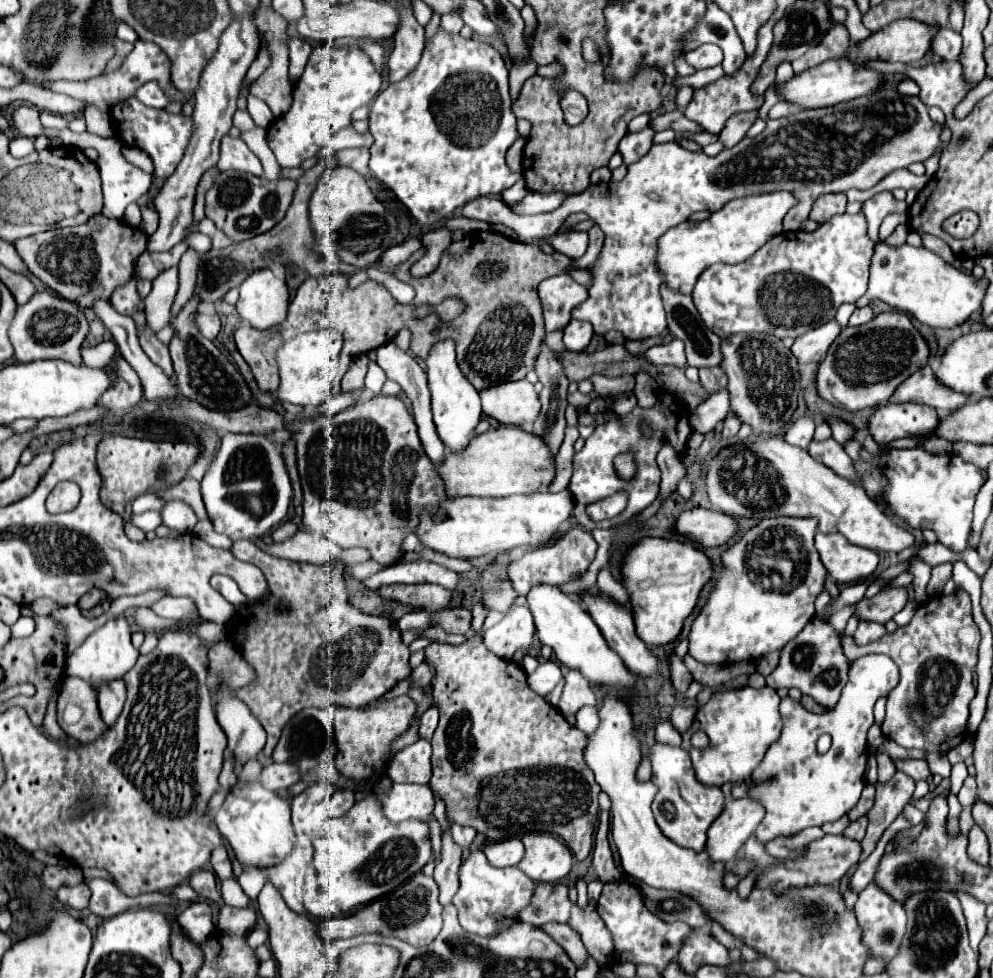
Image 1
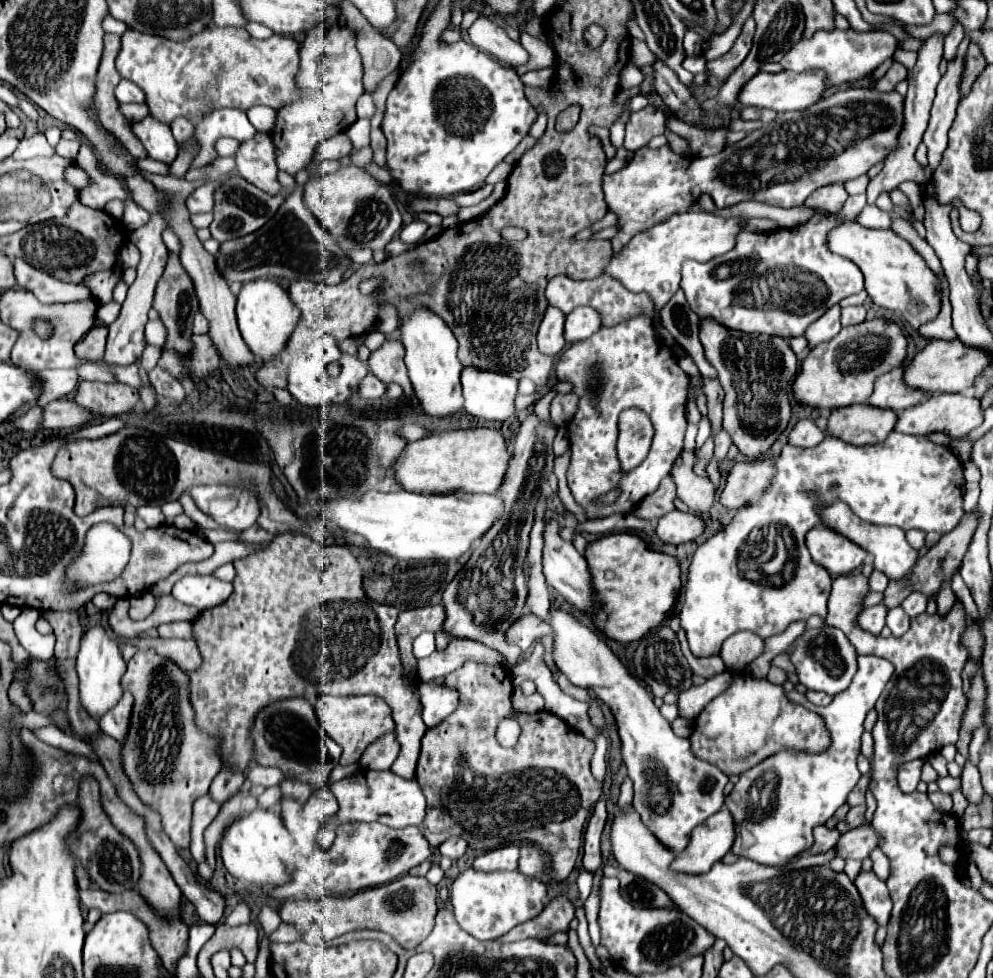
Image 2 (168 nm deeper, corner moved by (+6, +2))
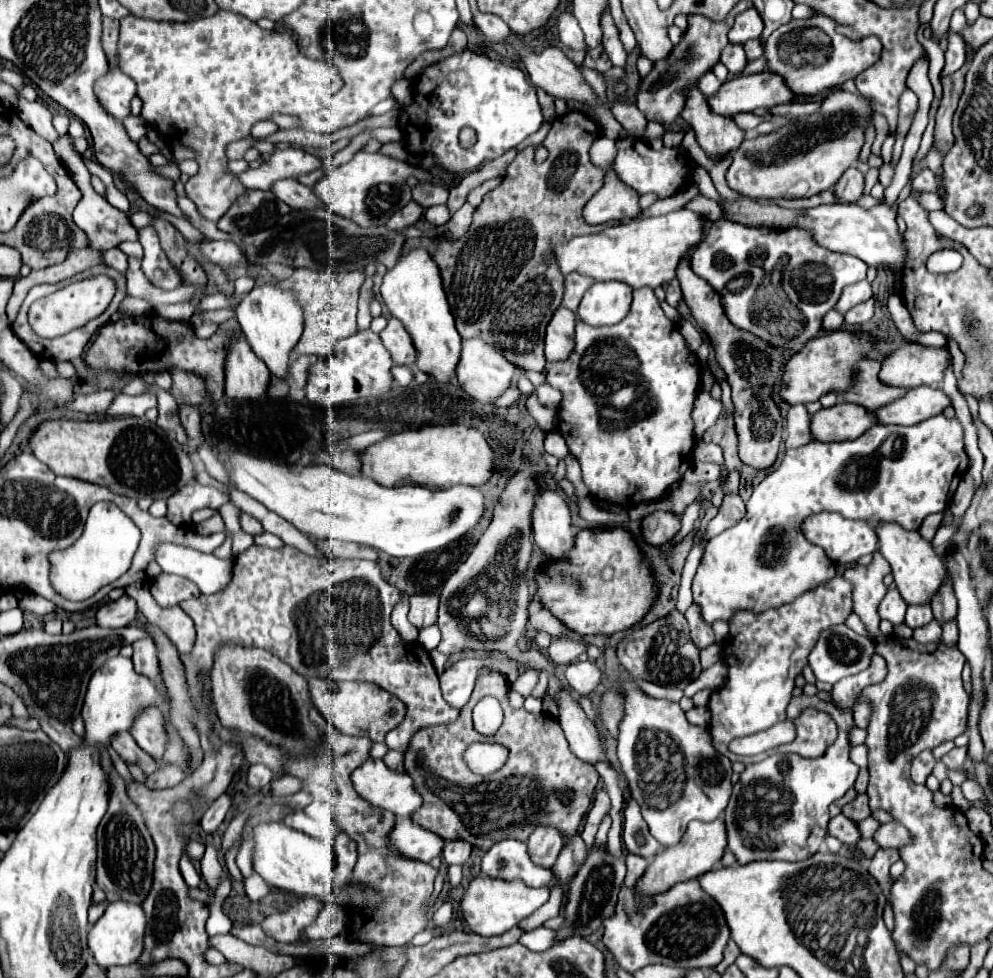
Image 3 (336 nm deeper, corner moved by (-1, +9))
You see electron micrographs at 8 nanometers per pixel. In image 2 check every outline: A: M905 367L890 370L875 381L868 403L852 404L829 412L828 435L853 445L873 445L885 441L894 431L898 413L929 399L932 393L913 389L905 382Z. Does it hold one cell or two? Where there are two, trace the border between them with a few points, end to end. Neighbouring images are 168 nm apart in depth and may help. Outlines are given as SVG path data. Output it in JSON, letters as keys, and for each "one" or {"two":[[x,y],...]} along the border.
{"A":{"two":[[867,403],[883,408],[898,412]]}}

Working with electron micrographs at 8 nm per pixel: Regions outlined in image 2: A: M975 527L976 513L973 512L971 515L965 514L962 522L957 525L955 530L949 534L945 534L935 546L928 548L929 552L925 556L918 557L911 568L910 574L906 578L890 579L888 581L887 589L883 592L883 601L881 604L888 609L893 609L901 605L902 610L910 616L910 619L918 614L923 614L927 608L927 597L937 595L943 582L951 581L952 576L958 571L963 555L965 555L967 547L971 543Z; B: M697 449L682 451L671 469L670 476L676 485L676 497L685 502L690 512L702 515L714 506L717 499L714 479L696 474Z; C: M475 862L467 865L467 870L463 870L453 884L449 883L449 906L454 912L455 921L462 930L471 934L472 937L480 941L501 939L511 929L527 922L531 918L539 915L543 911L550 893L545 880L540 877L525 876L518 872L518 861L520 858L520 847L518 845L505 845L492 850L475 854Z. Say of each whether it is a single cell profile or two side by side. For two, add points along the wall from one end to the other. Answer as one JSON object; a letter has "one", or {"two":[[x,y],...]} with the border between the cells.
{"A":{"two":[[926,597],[922,592],[914,590],[899,604]]},"B":"one","C":{"two":[[470,865],[483,871],[497,869],[517,870]]}}

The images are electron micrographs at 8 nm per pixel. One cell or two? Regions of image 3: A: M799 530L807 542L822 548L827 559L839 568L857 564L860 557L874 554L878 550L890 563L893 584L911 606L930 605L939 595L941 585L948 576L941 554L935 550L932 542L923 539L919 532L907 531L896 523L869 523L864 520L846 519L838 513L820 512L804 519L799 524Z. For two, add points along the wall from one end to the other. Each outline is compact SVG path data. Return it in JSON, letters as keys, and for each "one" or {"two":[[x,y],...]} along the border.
{"A":{"two":[[872,523],[877,535],[877,549]]}}

